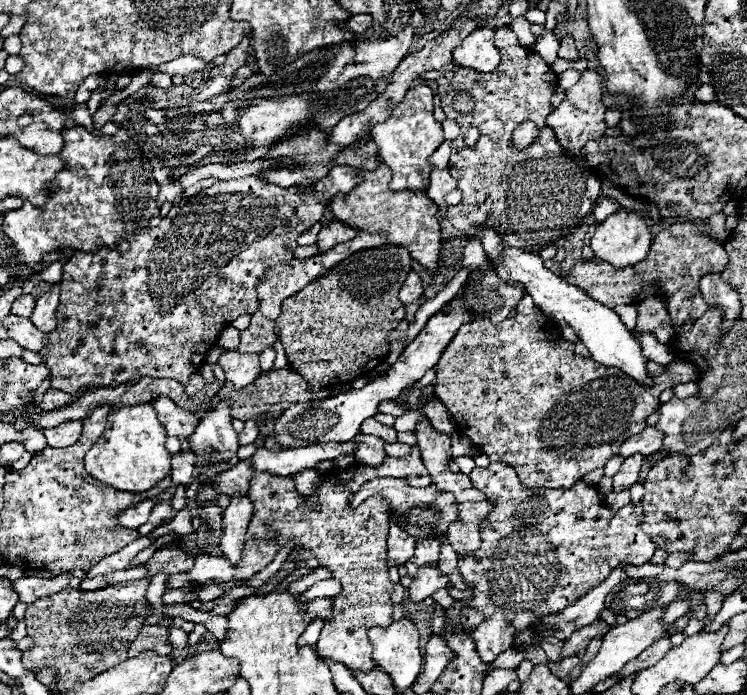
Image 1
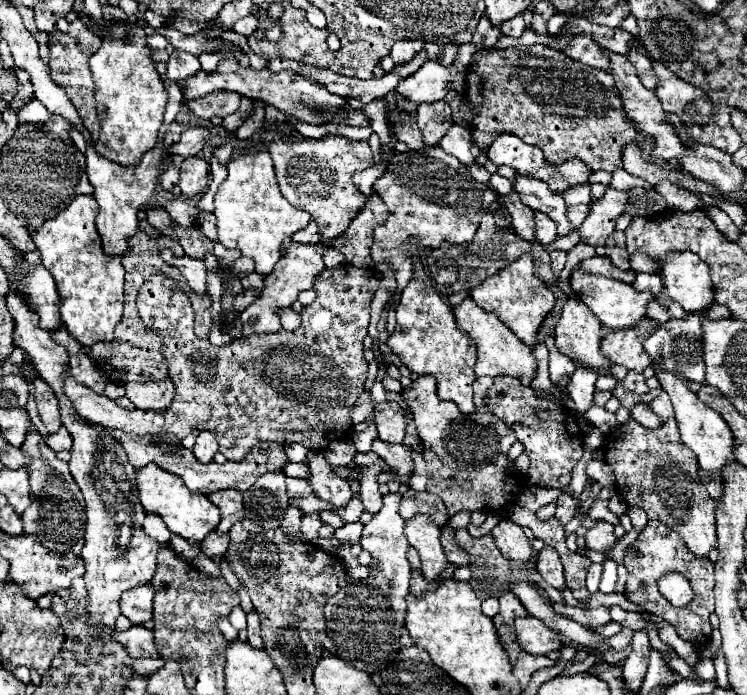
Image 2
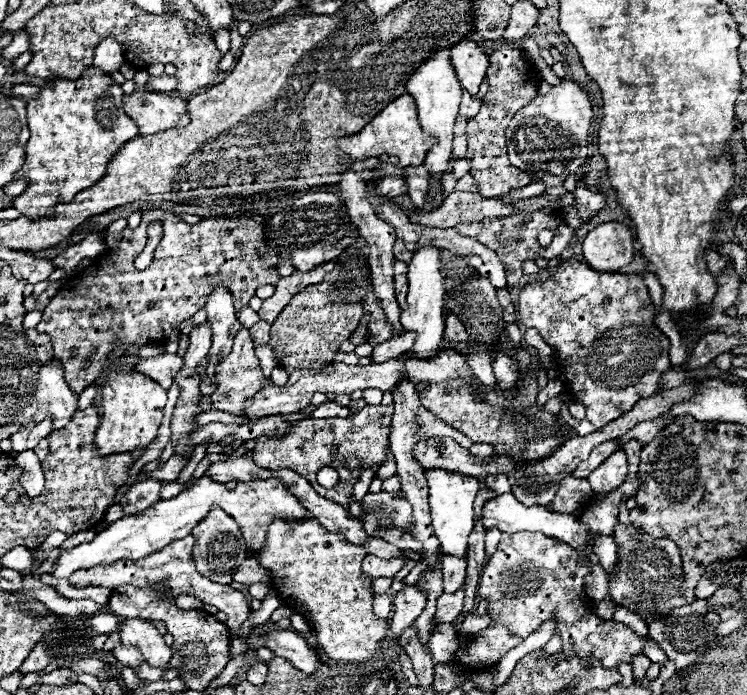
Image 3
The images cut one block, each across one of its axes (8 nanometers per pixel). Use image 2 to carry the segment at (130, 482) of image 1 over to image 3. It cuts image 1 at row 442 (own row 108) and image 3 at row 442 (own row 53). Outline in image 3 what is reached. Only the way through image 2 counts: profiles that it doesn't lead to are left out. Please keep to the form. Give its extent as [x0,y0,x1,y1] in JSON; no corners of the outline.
[96,366,166,456]

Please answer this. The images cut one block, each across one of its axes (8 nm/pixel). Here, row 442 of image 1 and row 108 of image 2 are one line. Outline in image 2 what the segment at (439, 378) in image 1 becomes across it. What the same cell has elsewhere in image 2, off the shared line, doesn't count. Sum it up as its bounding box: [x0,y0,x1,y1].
[468,44,636,172]

